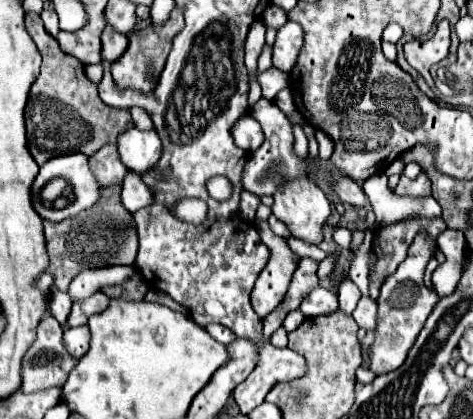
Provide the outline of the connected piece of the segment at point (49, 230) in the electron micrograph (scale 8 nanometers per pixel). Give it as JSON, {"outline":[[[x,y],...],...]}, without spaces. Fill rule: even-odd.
{"outline":[[[111,185],[101,189],[101,199],[91,209],[81,211],[71,219],[61,223],[45,221],[45,237],[49,249],[47,273],[55,277],[55,285],[61,291],[69,289],[69,283],[77,273],[89,267],[109,267],[109,265],[133,265],[137,255],[137,231],[133,227],[131,213],[121,205],[121,185]]]}

